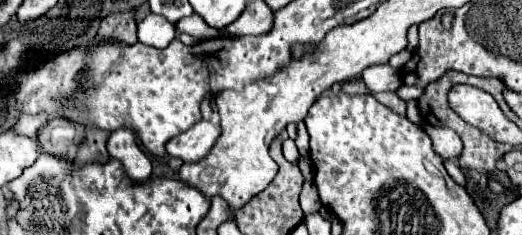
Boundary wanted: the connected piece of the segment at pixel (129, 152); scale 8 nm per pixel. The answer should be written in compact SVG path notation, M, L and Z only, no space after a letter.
M123 127L111 133L107 141L107 151L113 159L119 159L133 179L147 179L151 175L151 161L139 149L135 133L131 127Z

